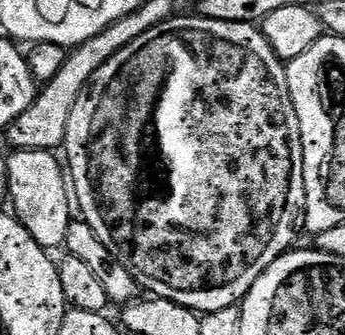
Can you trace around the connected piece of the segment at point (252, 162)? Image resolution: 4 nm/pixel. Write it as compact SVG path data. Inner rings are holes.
M174 16L151 28L151 32L143 32L139 40L131 40L131 44L115 52L107 64L99 67L87 89L79 96L75 108L71 108L63 154L67 159L67 174L71 179L76 209L77 206L81 209L80 217L91 224L91 232L99 236L107 252L127 268L142 291L149 290L145 292L183 304L204 316L237 306L262 272L296 243L293 241L297 238L297 226L299 230L305 216L303 144L299 116L295 116L295 104L285 75L286 63L273 51L271 44L267 44L260 29L252 22L181 17Z

